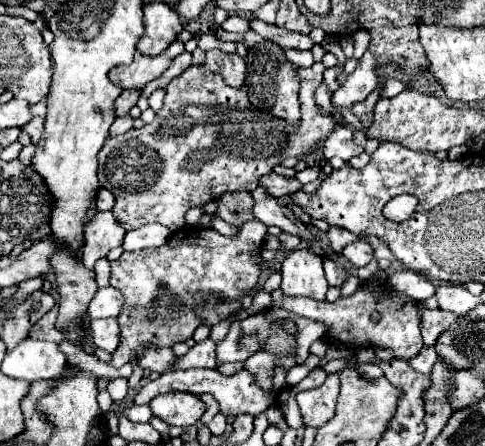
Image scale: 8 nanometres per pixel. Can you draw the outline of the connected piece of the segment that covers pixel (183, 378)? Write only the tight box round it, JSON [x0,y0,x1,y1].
[133,368,275,416]

